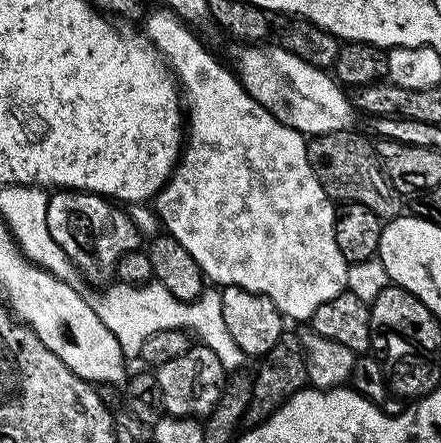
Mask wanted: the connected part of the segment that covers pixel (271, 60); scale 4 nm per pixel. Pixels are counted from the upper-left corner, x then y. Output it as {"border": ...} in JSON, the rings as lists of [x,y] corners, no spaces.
{"border":[[[281,44],[235,45],[232,69],[242,87],[276,120],[301,132],[303,136],[349,130],[355,125],[356,107],[347,91],[327,71],[300,60]]]}

